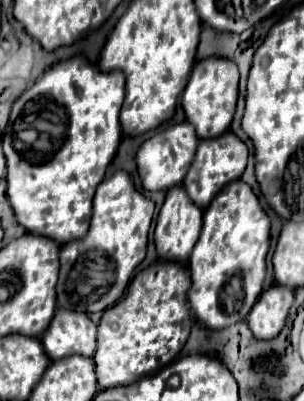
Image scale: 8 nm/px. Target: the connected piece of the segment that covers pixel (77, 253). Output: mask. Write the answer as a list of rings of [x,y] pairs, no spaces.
[[[125,171],[103,179],[93,199],[89,233],[61,247],[61,271],[57,283],[57,307],[95,313],[115,305],[125,293],[135,267],[145,259],[147,235],[155,203],[141,195]]]

